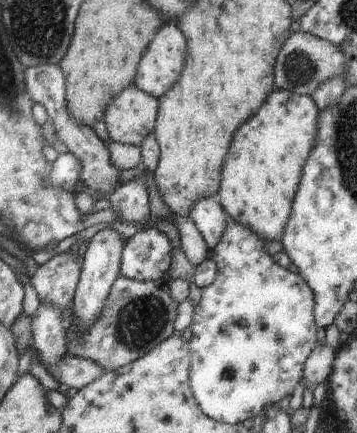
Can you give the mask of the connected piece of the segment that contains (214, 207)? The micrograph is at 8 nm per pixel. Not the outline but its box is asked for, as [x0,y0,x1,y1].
[189,197,229,250]

